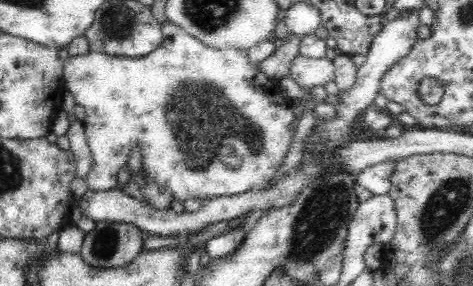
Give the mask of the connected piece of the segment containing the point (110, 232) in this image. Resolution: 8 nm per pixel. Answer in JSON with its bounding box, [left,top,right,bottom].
[80,220,146,269]

